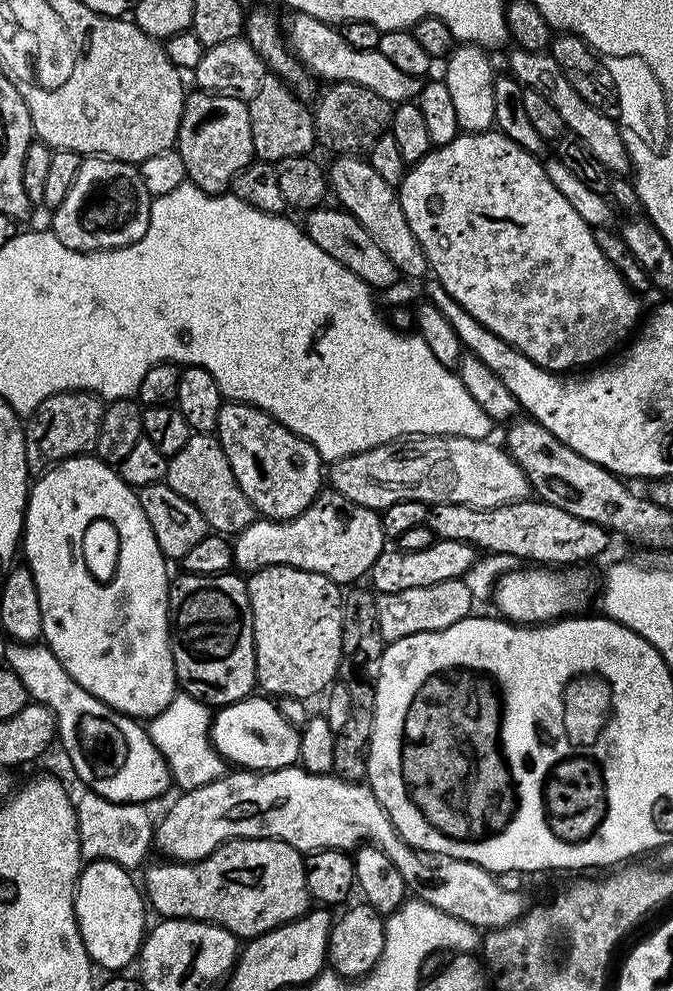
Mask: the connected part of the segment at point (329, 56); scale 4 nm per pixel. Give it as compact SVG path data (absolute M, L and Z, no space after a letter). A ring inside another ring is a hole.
M292 12L286 20L286 43L297 60L312 73L313 77L324 79L324 82L357 84L366 86L366 90L374 90L390 105L406 104L415 101L420 92L421 77L405 74L393 66L375 47L355 48L340 33L339 27L326 24L305 12Z

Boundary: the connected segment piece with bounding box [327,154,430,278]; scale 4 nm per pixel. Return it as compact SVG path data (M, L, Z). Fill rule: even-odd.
M340 154L333 160L336 161L333 162L332 168L330 164L327 169L328 182L334 196L340 199L339 207L357 219L365 228L366 233L378 242L383 253L394 262L401 277L424 275L427 277L430 272L428 259L418 238L414 238L414 230L410 230L410 222L406 222L406 214L402 214L397 189L386 183L378 175L378 170L374 170L374 166L359 155Z

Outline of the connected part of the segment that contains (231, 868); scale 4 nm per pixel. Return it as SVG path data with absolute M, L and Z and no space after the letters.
M230 840L227 844L221 844L209 854L205 860L195 862L176 862L171 865L172 872L176 877L172 880L173 892L169 896L156 896L150 900L150 908L157 912L157 917L169 920L207 920L209 924L219 924L220 927L233 932L237 938L255 938L262 935L262 930L273 932L282 924L289 924L292 920L298 920L310 908L310 897L306 886L306 870L304 869L305 857L301 851L292 848L280 840Z

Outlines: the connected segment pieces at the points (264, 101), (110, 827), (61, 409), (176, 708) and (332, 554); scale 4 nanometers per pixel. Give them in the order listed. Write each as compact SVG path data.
M266 74L262 78L262 86L258 86L258 94L254 94L248 101L246 101L248 109L250 110L250 134L254 137L254 150L256 151L256 160L266 160L269 164L276 164L282 158L294 158L295 156L306 156L313 151L312 147L317 147L318 141L316 138L316 127L312 121L312 108L309 107L301 97L297 96L296 91L288 85L280 76L275 74Z
M88 790L76 800L76 821L78 822L80 855L85 861L109 860L118 866L136 870L145 863L148 851L154 848L154 820L151 820L148 808L143 804L120 804L107 800Z
M59 392L46 398L23 421L26 462L32 474L47 472L55 464L72 456L92 454L98 442L98 426L102 426L102 414L106 404L94 392Z
M178 694L157 716L151 717L146 731L152 740L152 747L168 763L171 779L177 789L187 790L206 786L225 775L226 764L219 753L212 747L209 729L212 727L213 713L209 705L203 704L193 696Z
M331 490L321 491L313 504L293 520L270 520L258 518L246 530L235 533L232 546L232 563L241 573L251 574L266 566L294 566L302 570L310 570L330 578L334 583L348 586L351 580L364 576L376 564L376 559L384 552L386 537L382 530L380 512L374 508L358 506L358 502L350 502L342 494Z

